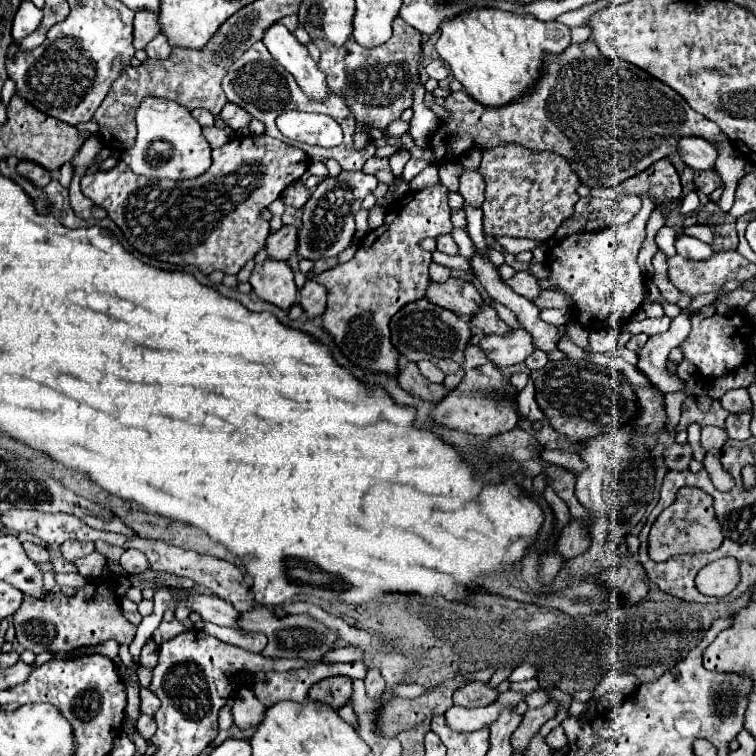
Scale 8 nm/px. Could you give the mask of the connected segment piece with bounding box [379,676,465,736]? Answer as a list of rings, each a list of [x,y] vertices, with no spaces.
[[[455,676],[441,686],[437,686],[433,692],[423,694],[415,700],[405,698],[391,698],[385,708],[379,714],[379,728],[383,736],[397,736],[399,732],[411,730],[423,720],[431,720],[439,714],[445,714],[453,702],[451,696],[457,690],[457,686],[465,680],[465,676]]]

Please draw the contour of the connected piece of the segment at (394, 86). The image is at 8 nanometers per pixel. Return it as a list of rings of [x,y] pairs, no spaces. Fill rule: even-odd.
[[[395,18],[393,22],[391,40],[379,48],[363,48],[353,38],[341,48],[319,38],[313,42],[321,50],[321,70],[327,76],[329,88],[345,98],[359,122],[375,124],[385,130],[405,108],[413,106],[413,92],[421,84],[419,68],[423,62],[423,48],[421,34],[401,18]]]

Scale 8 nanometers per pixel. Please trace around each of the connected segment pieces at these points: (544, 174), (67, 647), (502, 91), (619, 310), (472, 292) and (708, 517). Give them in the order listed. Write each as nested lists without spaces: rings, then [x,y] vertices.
[[[503,144],[483,152],[479,170],[485,178],[483,228],[487,236],[533,238],[545,242],[555,234],[561,222],[575,212],[581,180],[567,160],[555,156],[555,152],[527,152],[527,148],[519,148],[519,144]]]
[[[99,576],[87,580],[83,588],[79,588],[73,596],[63,594],[47,594],[43,600],[35,600],[33,596],[25,596],[19,612],[13,616],[13,626],[17,630],[17,642],[39,652],[71,652],[79,646],[93,646],[99,640],[117,640],[119,644],[131,644],[135,638],[135,624],[131,624],[121,610],[117,598],[117,580],[107,580],[109,576]]]
[[[473,8],[463,16],[443,20],[435,50],[469,96],[485,106],[501,106],[537,80],[545,52],[563,52],[569,44],[571,30],[561,22],[541,22],[535,16],[515,16],[499,8]]]
[[[641,194],[639,198],[643,204],[631,222],[599,232],[579,232],[567,236],[549,252],[551,278],[541,280],[541,288],[553,288],[571,294],[573,308],[577,310],[575,320],[585,328],[593,330],[593,326],[603,324],[603,320],[609,320],[613,314],[625,322],[641,306],[643,276],[637,266],[637,254],[645,240],[645,226],[657,206],[657,200],[647,194]]]
[[[449,278],[445,282],[429,282],[425,298],[437,306],[457,312],[461,318],[469,318],[483,304],[475,286],[463,278]]]
[[[683,487],[677,492],[675,510],[661,514],[649,534],[649,556],[657,562],[663,562],[675,552],[711,552],[723,542],[721,526],[713,514],[713,500],[707,492],[695,487]]]

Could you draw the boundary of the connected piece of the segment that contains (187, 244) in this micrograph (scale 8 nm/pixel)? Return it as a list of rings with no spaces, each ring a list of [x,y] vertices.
[[[267,134],[237,136],[213,150],[211,168],[195,180],[163,180],[163,186],[151,186],[147,176],[139,176],[119,162],[107,172],[85,174],[81,192],[107,210],[139,252],[177,266],[195,264],[205,274],[213,270],[237,274],[267,240],[269,222],[261,220],[261,210],[279,198],[307,170],[309,162],[303,150]]]

